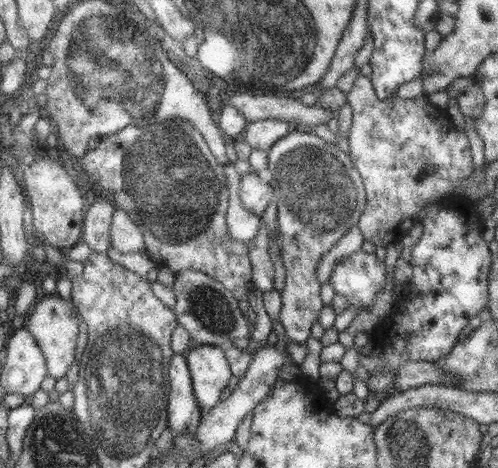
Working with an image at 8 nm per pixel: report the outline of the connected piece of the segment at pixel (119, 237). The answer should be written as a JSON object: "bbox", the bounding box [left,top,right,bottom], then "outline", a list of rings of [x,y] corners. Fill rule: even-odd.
{"bbox":[111,209,145,254],"outline":[[[117,209],[112,224],[111,241],[116,250],[124,254],[145,250],[143,232],[125,210]]]}

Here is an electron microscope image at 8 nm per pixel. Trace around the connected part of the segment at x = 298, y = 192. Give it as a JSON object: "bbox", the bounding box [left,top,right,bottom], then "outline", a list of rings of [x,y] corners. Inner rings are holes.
{"bbox":[258,129,366,343],"outline":[[[296,129],[277,140],[268,151],[268,169],[258,177],[271,183],[279,209],[276,228],[282,238],[282,258],[285,266],[285,287],[282,289],[282,307],[277,312],[287,338],[306,343],[310,328],[318,320],[325,306],[320,298],[321,284],[316,279],[318,261],[324,252],[359,223],[366,206],[365,186],[354,167],[350,155],[338,145],[330,144],[305,130]]]}

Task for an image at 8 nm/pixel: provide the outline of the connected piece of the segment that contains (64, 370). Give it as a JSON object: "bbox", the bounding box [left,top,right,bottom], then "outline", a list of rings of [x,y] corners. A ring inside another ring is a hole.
{"bbox":[28,294,80,379],"outline":[[[58,294],[42,297],[37,303],[34,313],[28,322],[29,329],[36,335],[40,346],[47,354],[51,376],[57,379],[68,376],[72,366],[76,364],[76,350],[80,340],[79,306],[76,301],[60,297]]]}

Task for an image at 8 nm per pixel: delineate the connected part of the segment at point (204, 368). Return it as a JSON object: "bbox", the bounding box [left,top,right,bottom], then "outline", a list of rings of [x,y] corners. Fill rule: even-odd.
{"bbox":[186,344,233,413],"outline":[[[197,344],[186,352],[186,361],[196,402],[203,413],[210,411],[233,376],[225,348]]]}

